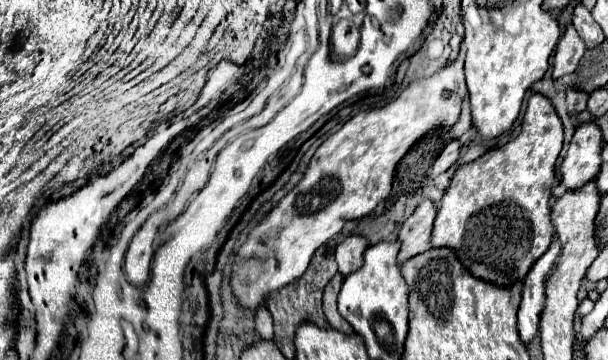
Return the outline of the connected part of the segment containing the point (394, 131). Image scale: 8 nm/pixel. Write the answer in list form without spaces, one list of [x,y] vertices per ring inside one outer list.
[[[464,44],[456,60],[452,62],[452,66],[436,72],[426,80],[412,82],[394,102],[382,108],[372,108],[356,114],[336,134],[332,134],[328,140],[324,140],[318,146],[302,180],[248,232],[246,242],[240,246],[234,258],[230,284],[236,302],[244,310],[256,314],[256,310],[266,304],[266,300],[274,290],[280,290],[290,282],[302,278],[302,274],[310,264],[310,258],[322,244],[326,244],[334,234],[338,234],[348,220],[358,220],[368,216],[382,200],[390,196],[394,168],[400,162],[400,158],[408,152],[408,148],[412,148],[422,136],[434,132],[436,128],[450,128],[458,120],[462,98],[466,96],[462,66],[464,66]]]

